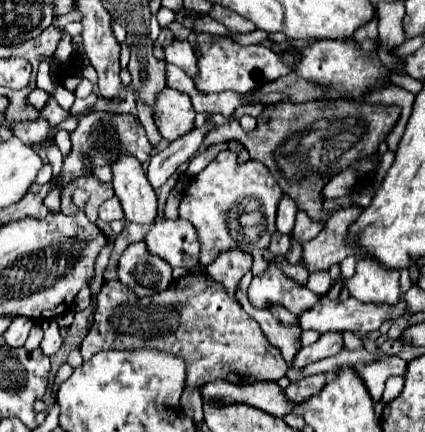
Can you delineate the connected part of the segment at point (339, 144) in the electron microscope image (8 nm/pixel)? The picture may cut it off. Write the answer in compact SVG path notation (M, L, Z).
M350 100L330 102L326 106L322 102L278 102L260 112L256 118L258 124L252 132L244 132L240 124L232 120L230 124L208 130L202 146L230 140L242 142L242 146L250 152L250 158L260 160L272 176L276 176L280 188L298 202L300 210L308 212L316 220L322 220L322 186L338 172L340 166L350 166L364 156L372 156L378 150L378 144L386 140L398 118L398 106Z

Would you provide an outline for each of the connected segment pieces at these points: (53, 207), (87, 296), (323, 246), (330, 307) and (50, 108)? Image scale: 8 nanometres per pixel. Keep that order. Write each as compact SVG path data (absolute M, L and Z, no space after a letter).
M57 187L52 188L44 199L45 206L51 213L56 214L61 211L60 208L61 192Z
M89 287L81 289L72 304L72 310L74 312L79 312L88 308L91 304L91 297L91 290Z
M346 208L334 212L324 230L314 238L302 244L302 266L312 272L328 270L332 264L340 264L348 254L354 254L356 250L350 248L344 240L348 224L352 224L360 216L362 208Z
M320 296L320 300L304 310L300 316L298 316L298 324L302 330L316 330L320 334L324 332L340 332L340 330L352 330L354 334L368 334L372 330L378 330L380 324L388 318L400 318L406 314L406 304L404 300L396 306L396 308L384 308L384 306L376 306L376 304L364 304L364 302L358 302L356 298L348 298L348 300L330 300L326 296Z
M50 98L50 100L48 100L48 104L46 104L46 108L44 108L44 110L40 110L40 118L46 118L46 120L50 122L50 126L60 124L66 116L68 116L68 112L66 112L66 110L62 110L54 98Z

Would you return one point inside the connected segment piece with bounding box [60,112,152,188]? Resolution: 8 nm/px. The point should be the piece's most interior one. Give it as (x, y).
(98, 133)

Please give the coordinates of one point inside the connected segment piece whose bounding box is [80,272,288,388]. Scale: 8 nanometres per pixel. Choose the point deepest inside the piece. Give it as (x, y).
(217, 339)

